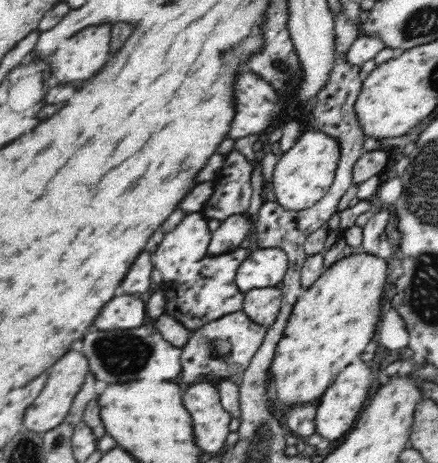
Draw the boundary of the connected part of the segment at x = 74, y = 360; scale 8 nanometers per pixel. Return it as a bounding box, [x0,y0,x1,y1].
[23,350,90,434]

